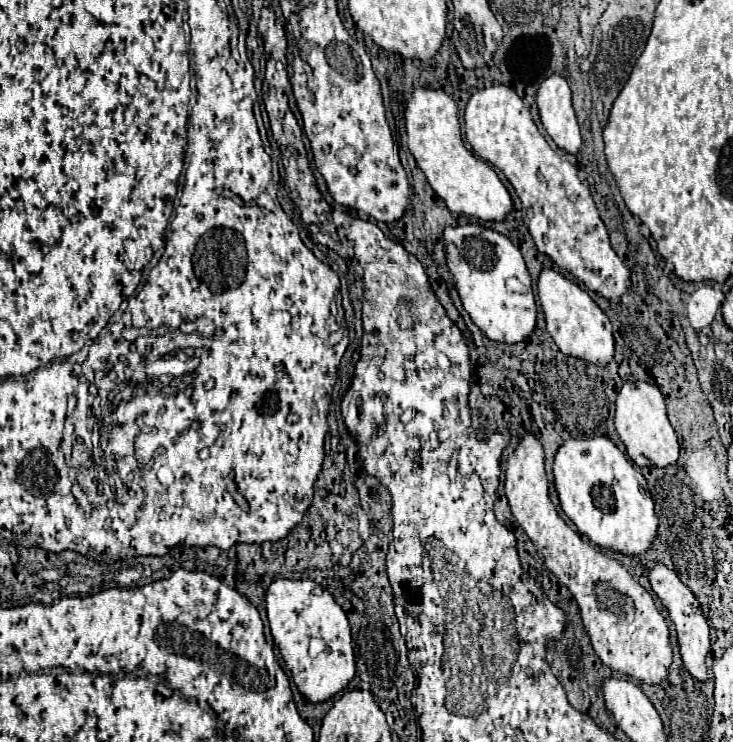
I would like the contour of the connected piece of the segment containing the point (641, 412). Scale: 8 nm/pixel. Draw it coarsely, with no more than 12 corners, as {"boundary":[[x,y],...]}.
{"boundary":[[622,384],[616,432],[638,466],[670,466],[680,444],[656,384]]}

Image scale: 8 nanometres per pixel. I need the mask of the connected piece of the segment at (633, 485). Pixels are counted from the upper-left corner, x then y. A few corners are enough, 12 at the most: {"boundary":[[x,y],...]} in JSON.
{"boundary":[[610,438],[566,440],[552,472],[590,542],[648,550],[658,528],[640,470]]}

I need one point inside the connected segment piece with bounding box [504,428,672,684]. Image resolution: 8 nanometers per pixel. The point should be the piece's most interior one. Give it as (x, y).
(626, 630)

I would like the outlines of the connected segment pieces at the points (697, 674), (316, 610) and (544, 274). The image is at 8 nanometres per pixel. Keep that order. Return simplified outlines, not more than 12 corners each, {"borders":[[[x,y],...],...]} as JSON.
{"borders":[[[654,564],[650,586],[676,626],[684,668],[708,680],[708,622],[674,570]],[[314,580],[266,610],[294,684],[324,702],[356,672],[350,624]],[[556,270],[538,276],[546,330],[568,354],[606,366],[608,316]]]}

